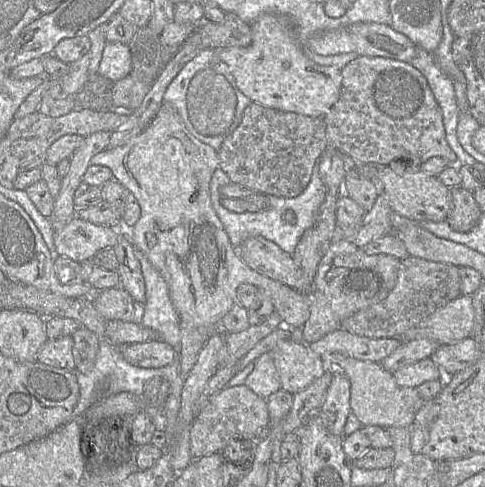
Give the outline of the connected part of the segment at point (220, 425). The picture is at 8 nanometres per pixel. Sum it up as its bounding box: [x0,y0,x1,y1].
[190,385,269,458]

